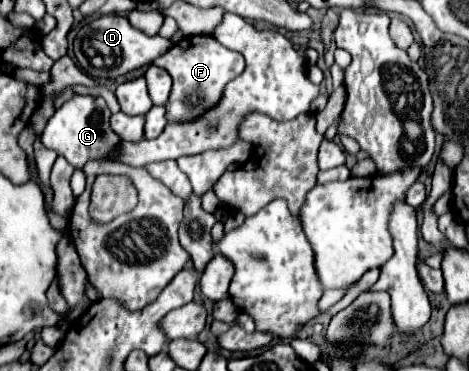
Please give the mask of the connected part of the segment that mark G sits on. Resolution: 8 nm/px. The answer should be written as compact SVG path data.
M76 94L46 122L44 146L62 154L74 168L82 168L88 160L108 160L114 152L114 146L120 142L120 138L110 130L110 114L112 112L108 110L104 98Z

